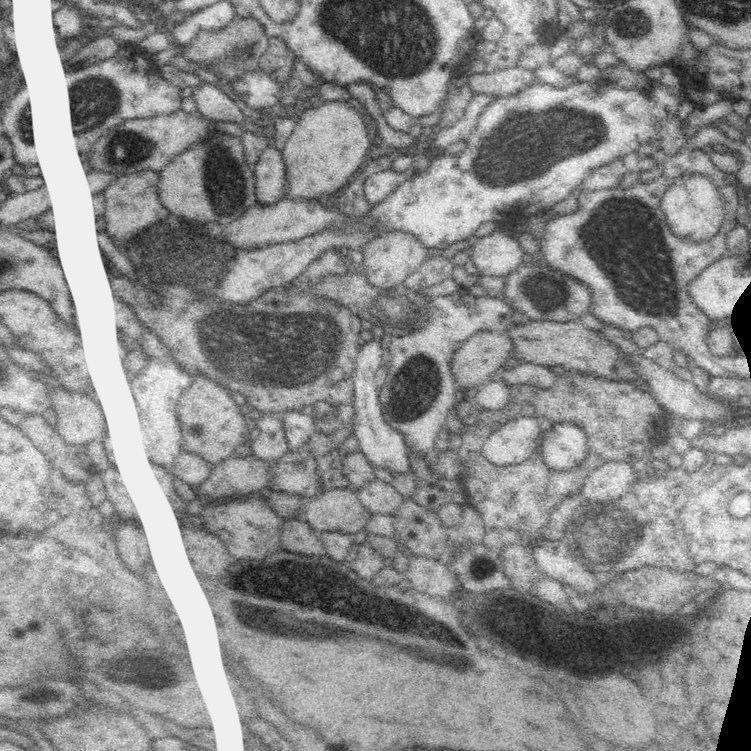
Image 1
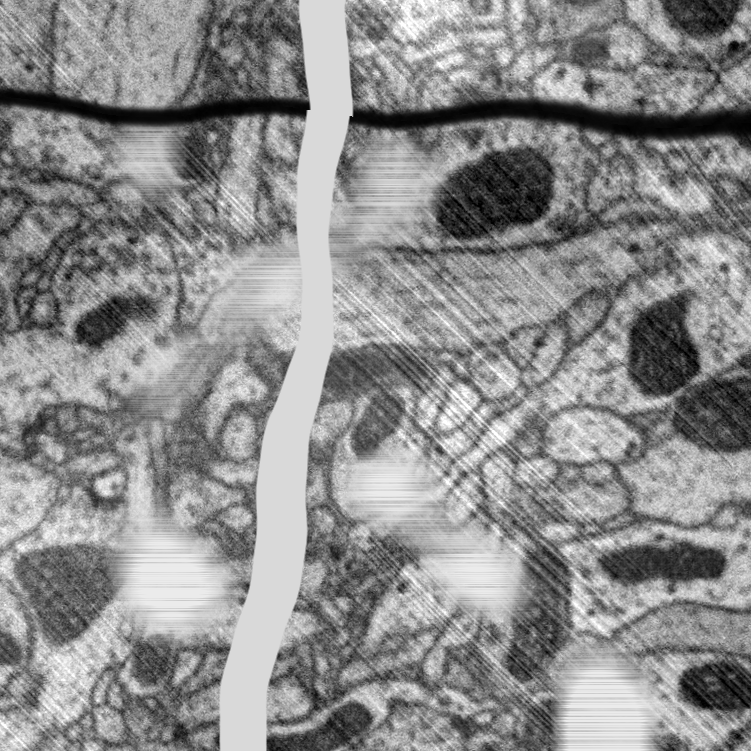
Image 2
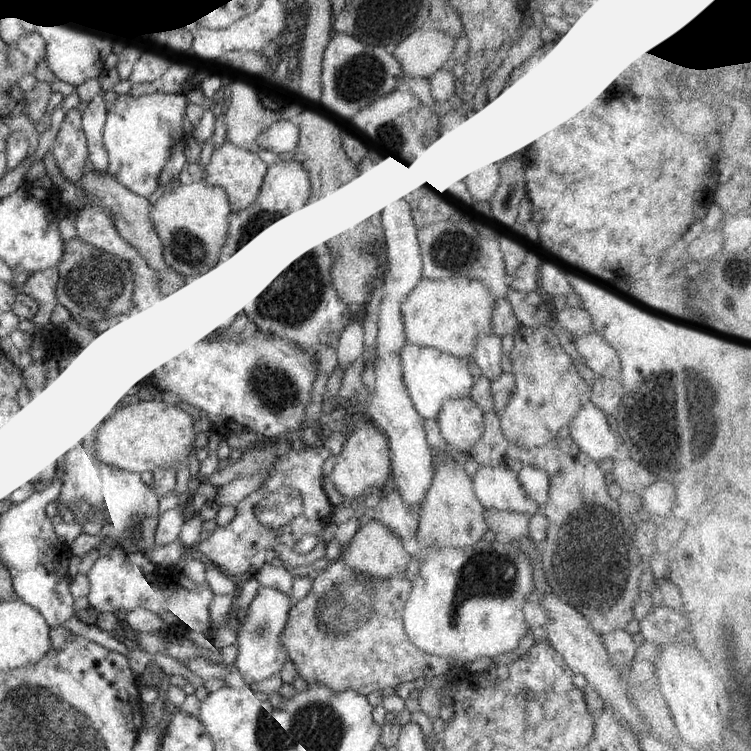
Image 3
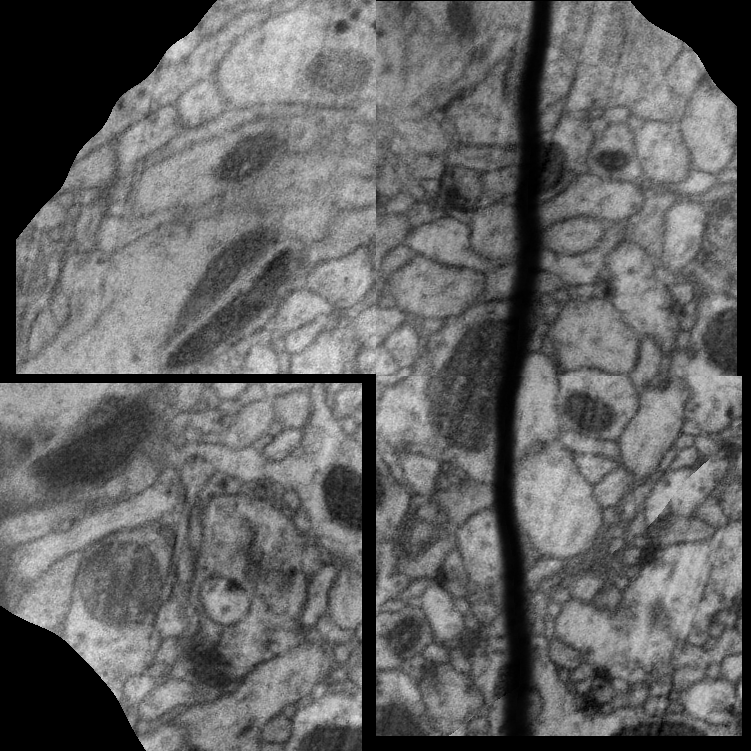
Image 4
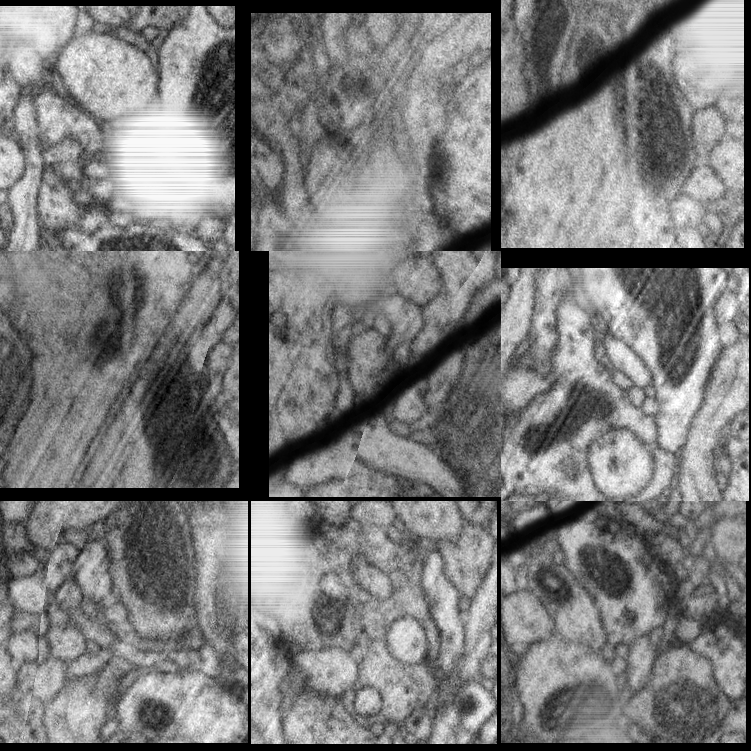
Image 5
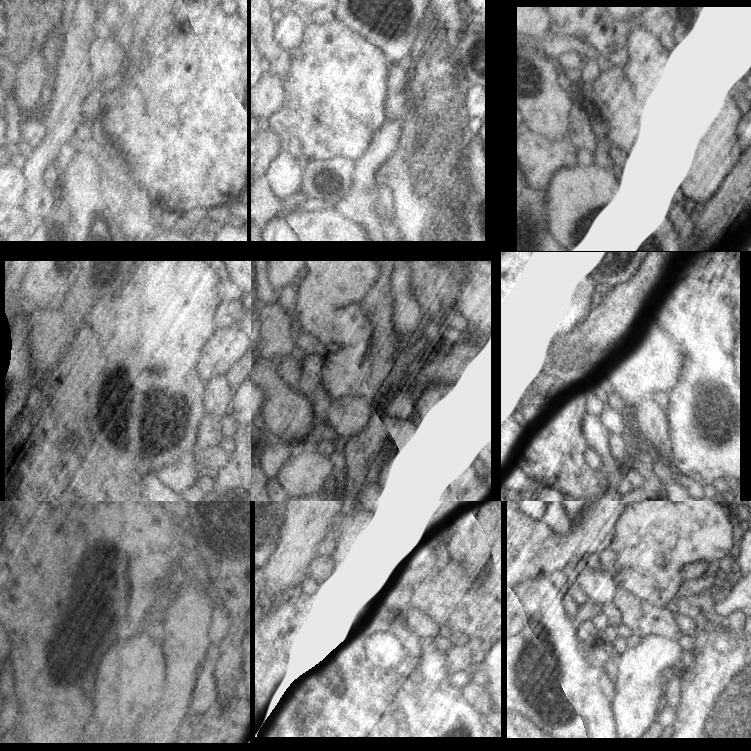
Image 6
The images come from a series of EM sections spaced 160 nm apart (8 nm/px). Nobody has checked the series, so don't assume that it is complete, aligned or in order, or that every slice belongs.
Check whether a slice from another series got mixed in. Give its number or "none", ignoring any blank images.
2

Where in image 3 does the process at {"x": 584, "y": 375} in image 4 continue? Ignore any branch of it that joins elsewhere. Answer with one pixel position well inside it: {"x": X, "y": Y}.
{"x": 191, "y": 222}

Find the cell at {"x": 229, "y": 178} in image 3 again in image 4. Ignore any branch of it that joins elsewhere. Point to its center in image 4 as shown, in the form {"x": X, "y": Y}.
{"x": 592, "y": 336}

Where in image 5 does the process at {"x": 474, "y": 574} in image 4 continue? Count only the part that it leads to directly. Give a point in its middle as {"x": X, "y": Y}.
{"x": 2, "y": 162}

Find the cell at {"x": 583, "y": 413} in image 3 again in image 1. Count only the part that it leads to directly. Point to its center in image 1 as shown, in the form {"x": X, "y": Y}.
{"x": 270, "y": 442}

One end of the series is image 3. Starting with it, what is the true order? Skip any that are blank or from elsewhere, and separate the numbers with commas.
3, 6, 5, 1, 4

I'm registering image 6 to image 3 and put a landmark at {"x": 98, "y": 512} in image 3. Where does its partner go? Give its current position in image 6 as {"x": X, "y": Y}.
{"x": 707, "y": 474}

